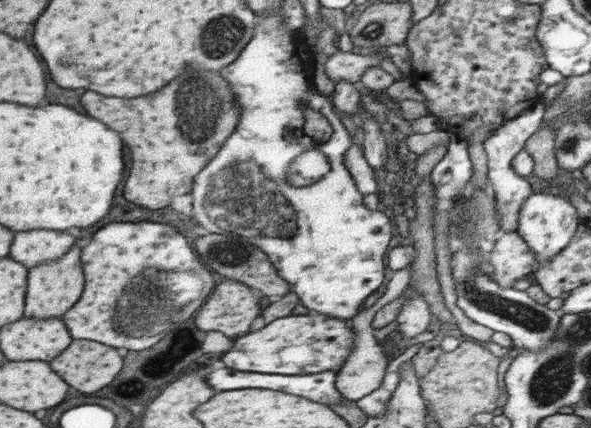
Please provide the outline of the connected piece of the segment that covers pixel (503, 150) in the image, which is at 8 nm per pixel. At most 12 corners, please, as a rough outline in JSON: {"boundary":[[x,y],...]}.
{"boundary":[[546,106],[495,129],[484,141],[501,233],[517,231],[533,193],[512,159],[539,129]]}

